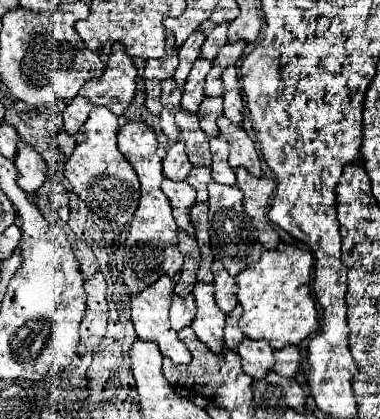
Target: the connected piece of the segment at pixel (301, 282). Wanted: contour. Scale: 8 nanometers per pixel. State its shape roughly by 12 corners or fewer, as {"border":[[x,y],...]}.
{"border":[[264,251],[236,277],[240,329],[274,349],[320,329],[312,255]]}

